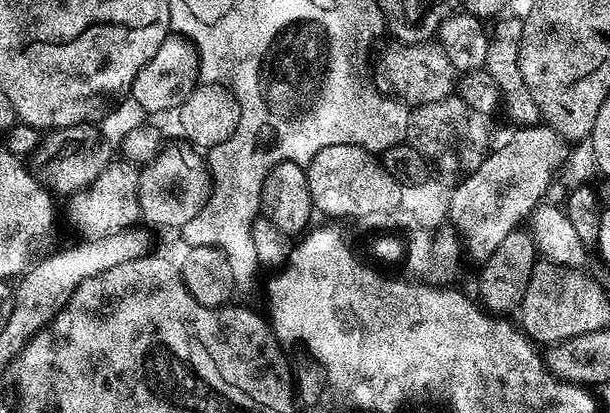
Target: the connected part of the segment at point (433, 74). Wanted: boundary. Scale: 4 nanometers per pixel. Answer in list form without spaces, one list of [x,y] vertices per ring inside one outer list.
[[[427,41],[425,43],[400,43],[391,42],[391,47],[382,51],[378,64],[373,64],[372,78],[374,86],[387,97],[393,97],[407,105],[417,105],[428,101],[438,101],[452,94],[456,87],[456,72],[452,61],[448,61],[448,53],[438,46],[437,42]]]

